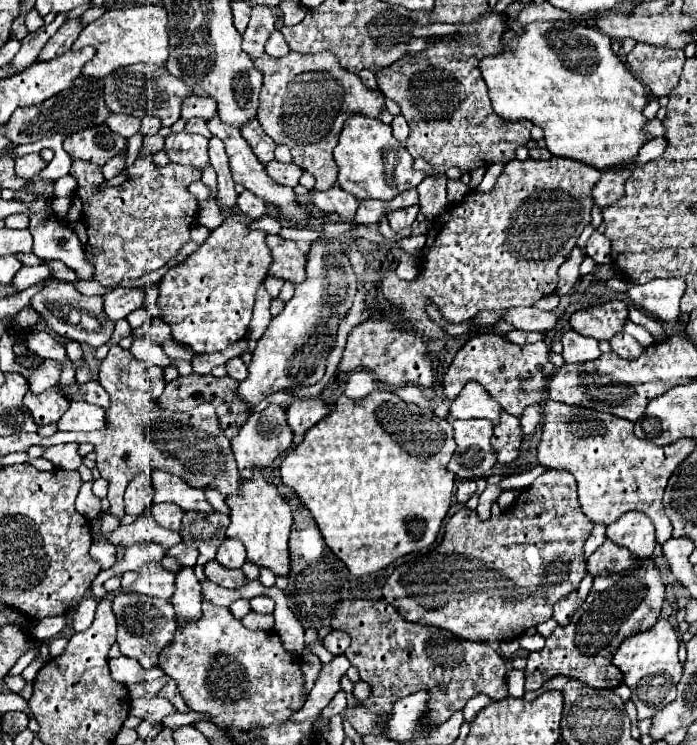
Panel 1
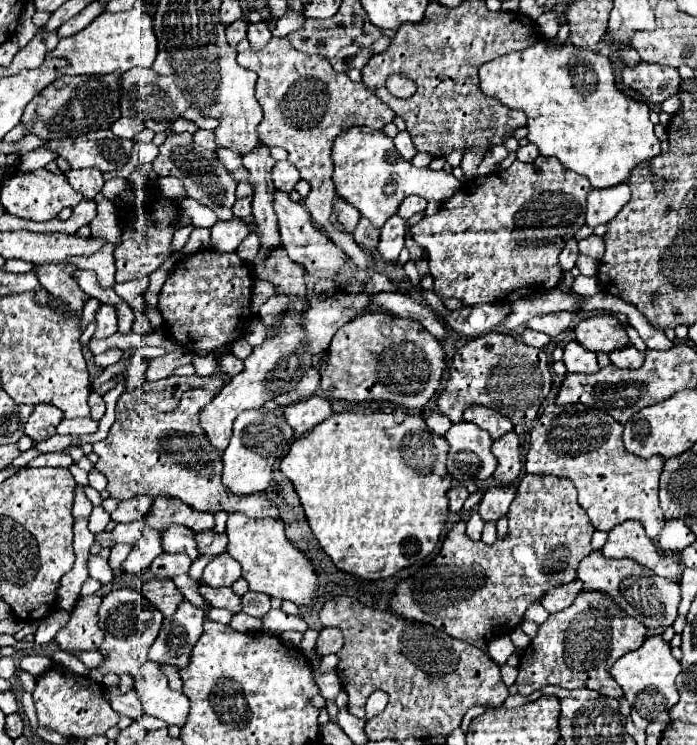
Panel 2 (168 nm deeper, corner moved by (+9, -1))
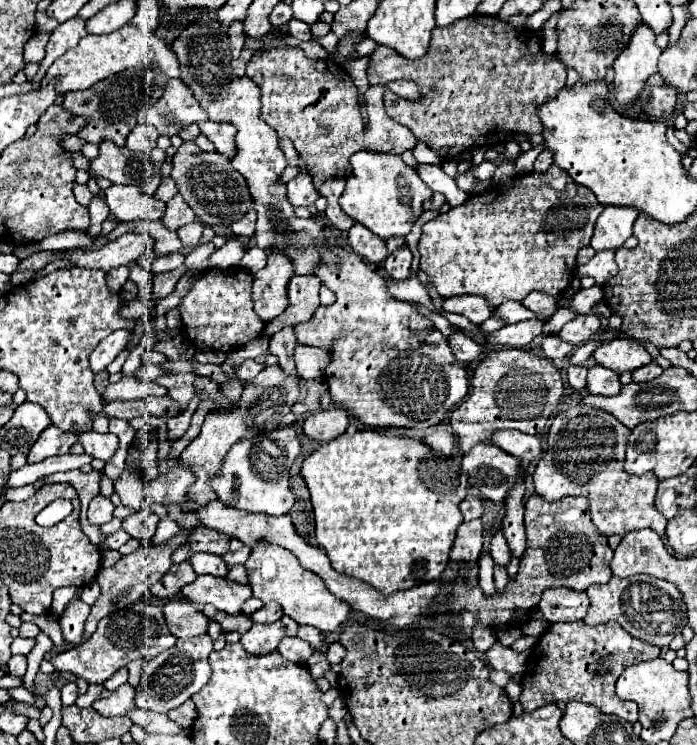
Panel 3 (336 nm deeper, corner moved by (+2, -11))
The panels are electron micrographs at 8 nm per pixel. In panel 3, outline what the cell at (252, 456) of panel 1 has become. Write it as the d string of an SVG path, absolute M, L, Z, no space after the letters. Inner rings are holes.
M294 428L276 430L276 438L250 438L240 444L234 444L224 456L224 464L216 476L210 480L210 488L218 494L218 500L226 506L262 512L270 516L290 514L296 498L288 486L290 466L300 454L300 442Z

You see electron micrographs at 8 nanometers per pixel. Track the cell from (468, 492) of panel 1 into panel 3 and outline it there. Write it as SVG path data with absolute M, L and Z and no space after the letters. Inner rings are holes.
M468 496L468 498L460 504L460 512L462 512L464 520L480 518L480 516L482 516L482 512L484 512L482 500L480 500L480 498L476 498L476 496Z

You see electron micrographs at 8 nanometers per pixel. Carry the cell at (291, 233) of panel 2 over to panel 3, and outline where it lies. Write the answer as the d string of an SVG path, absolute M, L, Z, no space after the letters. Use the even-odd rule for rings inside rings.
M330 244L320 248L320 254L322 264L316 276L324 282L324 286L334 290L336 302L332 306L320 305L308 322L294 326L294 332L298 344L318 346L330 352L325 380L328 386L338 388L336 392L330 392L332 400L346 406L348 412L352 412L362 424L372 428L424 430L440 424L468 394L468 372L452 354L448 340L436 330L432 320L412 308L412 304L388 296L384 276L378 270L372 270L360 256Z

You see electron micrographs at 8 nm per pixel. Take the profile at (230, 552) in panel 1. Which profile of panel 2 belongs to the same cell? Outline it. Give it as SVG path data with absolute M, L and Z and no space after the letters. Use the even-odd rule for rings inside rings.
M227 552L215 556L203 570L203 576L199 582L205 582L213 588L219 586L231 586L241 576L241 566L235 558L231 558Z

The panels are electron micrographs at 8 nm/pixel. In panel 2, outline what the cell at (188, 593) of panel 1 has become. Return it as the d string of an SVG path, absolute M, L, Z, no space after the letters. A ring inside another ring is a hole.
M181 600L173 618L163 622L161 632L149 650L149 658L159 664L185 668L191 648L203 632L203 620L205 612L201 608L195 608L189 600Z

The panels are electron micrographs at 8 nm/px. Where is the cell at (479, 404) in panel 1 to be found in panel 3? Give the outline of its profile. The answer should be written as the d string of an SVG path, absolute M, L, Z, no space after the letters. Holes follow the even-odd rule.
M500 430L494 432L494 444L500 446L504 452L524 460L524 464L534 462L542 454L542 444L538 436L522 434L516 430Z

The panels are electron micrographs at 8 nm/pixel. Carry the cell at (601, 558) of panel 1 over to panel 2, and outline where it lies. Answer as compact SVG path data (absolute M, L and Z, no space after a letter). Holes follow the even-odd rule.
M595 550L579 562L577 578L583 580L583 590L601 590L611 594L629 616L641 620L647 628L667 628L677 618L677 606L681 602L679 584L667 578L659 578L653 574L653 570L633 560L605 558L601 550Z

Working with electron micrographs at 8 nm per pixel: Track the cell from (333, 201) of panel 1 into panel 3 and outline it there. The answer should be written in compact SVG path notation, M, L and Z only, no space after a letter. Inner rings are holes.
M354 224L350 228L348 244L362 260L366 260L370 264L380 264L390 256L386 242L380 240L380 236L368 232L368 228L362 228L362 224Z

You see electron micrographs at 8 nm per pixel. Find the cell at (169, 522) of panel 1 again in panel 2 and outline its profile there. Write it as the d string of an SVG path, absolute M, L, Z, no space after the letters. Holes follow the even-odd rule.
M173 524L167 530L163 530L161 544L163 544L165 552L183 552L191 560L195 560L199 556L195 538L193 538L193 530L189 530L187 526L181 526L181 524Z

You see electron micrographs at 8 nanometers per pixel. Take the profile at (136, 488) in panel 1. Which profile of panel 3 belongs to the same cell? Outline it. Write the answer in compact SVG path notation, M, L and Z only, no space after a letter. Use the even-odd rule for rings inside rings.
M140 510L132 516L128 516L122 524L122 528L136 540L140 542L150 542L156 534L156 524L158 524L158 516L150 510Z

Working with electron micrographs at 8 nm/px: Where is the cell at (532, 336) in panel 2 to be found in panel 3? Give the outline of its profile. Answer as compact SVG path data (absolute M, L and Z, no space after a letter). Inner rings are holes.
M544 336L542 340L542 352L546 354L546 358L550 360L562 360L562 358L568 358L572 354L574 346L568 344L566 340L558 340L558 336Z

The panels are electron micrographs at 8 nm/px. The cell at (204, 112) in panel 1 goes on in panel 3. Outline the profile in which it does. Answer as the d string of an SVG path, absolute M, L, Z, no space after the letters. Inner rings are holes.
M200 122L200 132L208 136L208 140L216 146L216 150L220 154L232 156L236 154L236 144L234 144L234 136L236 136L236 128L232 128L232 124L220 124L220 122Z

